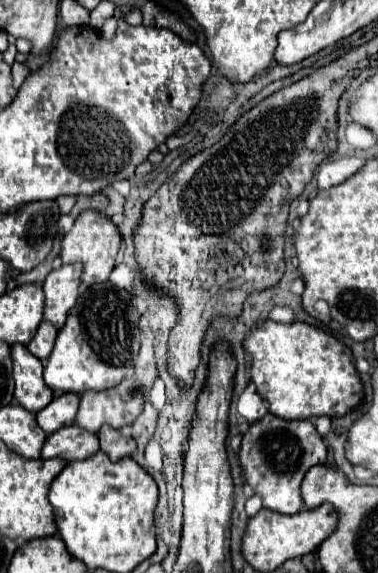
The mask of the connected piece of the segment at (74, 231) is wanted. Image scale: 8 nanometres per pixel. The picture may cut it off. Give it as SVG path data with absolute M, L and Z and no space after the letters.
M82 211L78 215L78 219L74 221L74 227L64 235L62 239L62 251L60 251L60 259L62 263L82 263L82 283L84 285L96 285L96 283L104 283L108 279L108 275L114 269L116 257L120 251L120 233L118 229L112 225L112 221L104 215L100 215L98 211Z

